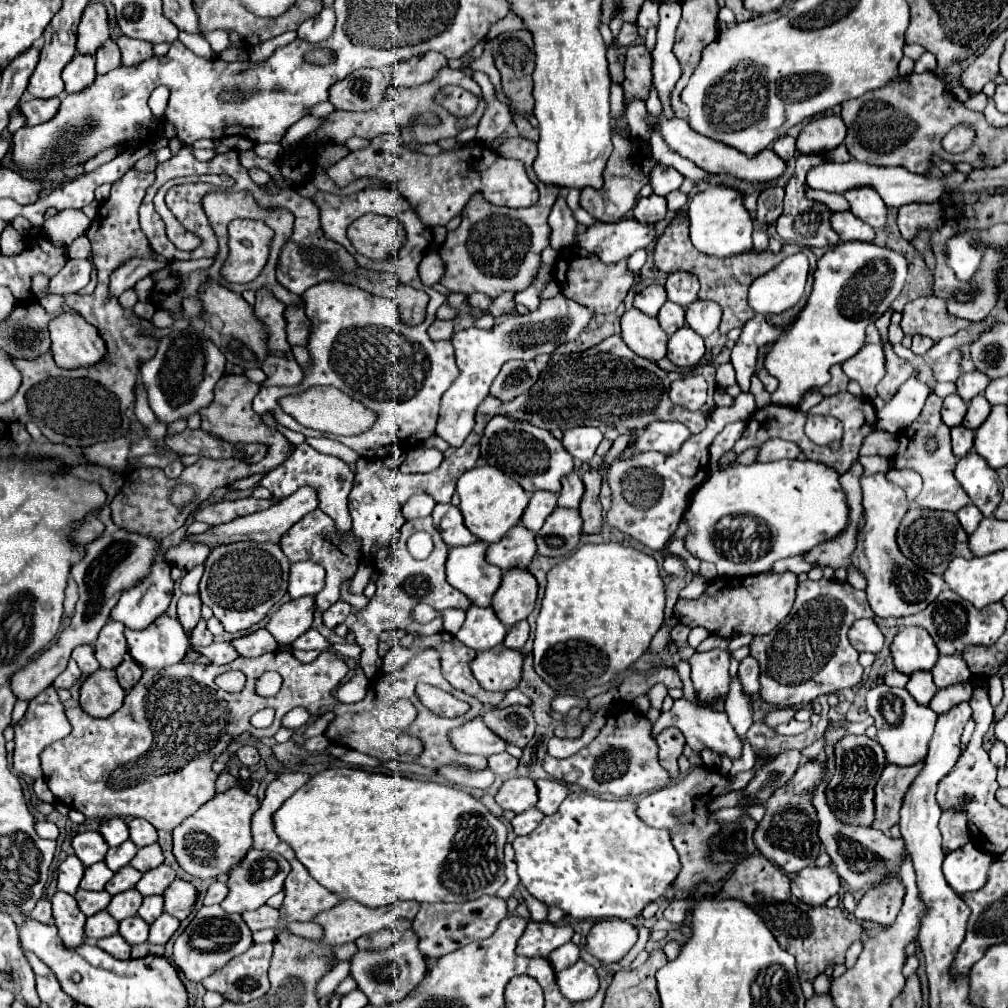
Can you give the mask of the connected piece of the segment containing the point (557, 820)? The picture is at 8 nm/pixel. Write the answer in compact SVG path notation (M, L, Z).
M572 792L560 804L558 812L544 816L542 824L528 836L518 836L512 846L516 852L520 884L544 902L546 906L558 906L576 920L586 918L622 918L630 920L642 914L644 906L662 898L666 888L680 872L680 858L670 842L666 830L650 828L642 824L636 814L638 804L634 800L600 800L588 792Z

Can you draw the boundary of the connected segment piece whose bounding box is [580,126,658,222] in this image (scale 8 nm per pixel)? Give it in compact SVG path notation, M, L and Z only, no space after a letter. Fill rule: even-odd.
M616 126L612 128L612 144L614 144L614 152L608 158L608 164L604 168L602 188L582 188L582 194L580 194L580 206L600 222L616 222L628 210L632 210L638 200L640 188L650 182L650 178L648 178L650 170L658 164L650 152L650 144L628 138Z

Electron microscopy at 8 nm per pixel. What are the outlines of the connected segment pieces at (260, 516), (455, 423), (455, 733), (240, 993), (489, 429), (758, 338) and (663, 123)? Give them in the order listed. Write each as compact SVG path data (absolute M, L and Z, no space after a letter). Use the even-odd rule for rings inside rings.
M298 488L298 492L294 492L294 496L288 496L286 500L280 500L278 504L270 506L268 510L256 512L256 514L248 514L242 518L236 518L228 524L218 524L214 528L208 528L204 534L198 536L186 536L184 540L190 540L194 544L210 544L210 548L216 548L220 544L230 544L230 542L240 542L240 540L254 540L254 542L276 542L278 538L292 526L296 524L300 518L304 518L308 512L318 508L318 496L314 496L314 488Z
M558 294L552 300L542 300L536 312L512 316L502 324L494 324L494 328L490 330L466 328L456 332L452 338L452 346L456 350L456 364L460 368L460 376L442 396L436 434L450 446L462 446L466 436L474 428L474 412L478 404L488 396L490 384L498 376L502 364L506 364L506 360L534 360L538 354L552 354L568 340L566 334L570 324L572 330L584 330L592 314L594 312L590 312L588 308L582 308L580 304Z
M480 716L470 724L462 724L460 728L454 728L450 732L450 738L460 752L482 754L486 758L506 750L506 742L500 736L492 734L492 730L482 722Z
M252 944L224 968L202 980L206 990L220 992L230 1002L250 1002L268 992L268 964L272 944Z
M494 416L488 422L480 442L480 454L490 466L496 466L512 476L526 492L560 492L560 478L570 474L574 468L570 452L566 452L564 444L556 440L548 430L536 428L530 422L514 422L506 416Z
M754 316L744 328L732 348L732 366L736 370L736 382L742 392L750 392L750 378L756 370L758 348L774 342L782 334L780 328L774 328L764 320L764 316Z
M660 116L658 122L660 122L660 130L662 130L662 136L668 142L668 146L672 150L680 152L684 158L690 158L696 166L700 166L706 172L728 174L728 176L734 176L748 184L772 184L786 172L786 162L780 156L774 156L774 150L770 150L770 148L764 148L762 152L758 152L758 156L748 158L744 152L738 152L736 148L730 148L722 142L710 140L710 138L694 132L686 120L680 120L680 118L668 120L668 118Z

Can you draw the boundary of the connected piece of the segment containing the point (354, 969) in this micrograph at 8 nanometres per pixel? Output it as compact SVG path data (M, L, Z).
M414 930L404 932L398 938L398 942L386 952L358 950L350 962L350 976L356 980L358 988L368 996L370 1004L374 1004L374 1006L394 1004L394 1002L406 998L422 982L422 976L426 976L424 956L418 952L418 938L416 938Z

